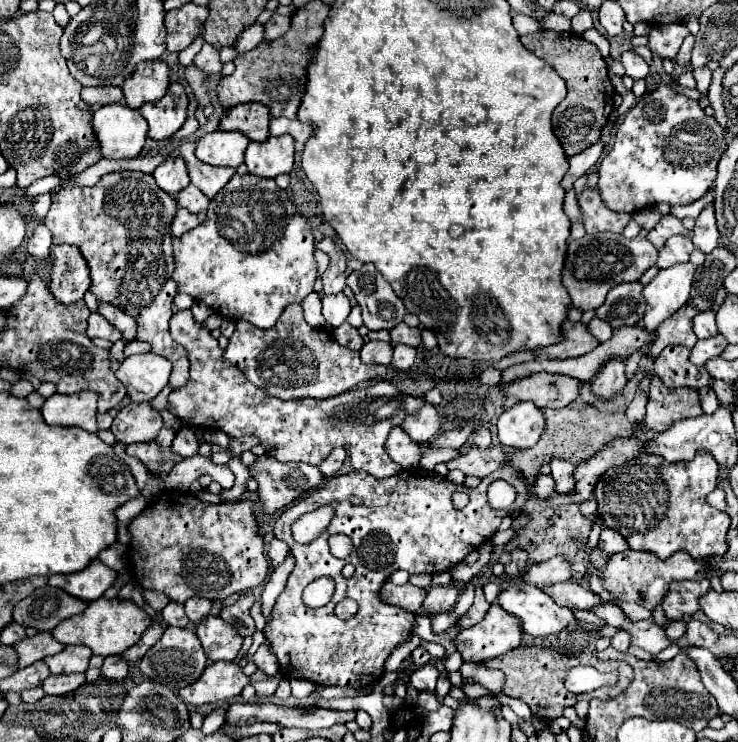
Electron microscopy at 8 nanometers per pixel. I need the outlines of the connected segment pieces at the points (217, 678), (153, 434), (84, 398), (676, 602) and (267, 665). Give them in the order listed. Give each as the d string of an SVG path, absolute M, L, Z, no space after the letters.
M213 662L207 666L203 676L179 690L179 696L185 704L203 706L217 704L239 696L241 690L249 684L249 676L243 674L241 666L235 662Z
M149 402L129 404L113 420L111 432L115 438L127 448L135 442L149 442L155 440L163 426L161 414L149 406Z
M81 390L71 396L53 394L45 400L43 418L47 424L55 426L77 426L87 432L97 432L97 394L91 390Z
M683 580L673 582L669 588L669 594L663 598L661 608L665 610L667 622L681 620L685 616L691 616L699 610L699 596L709 592L709 580Z
M263 640L263 644L261 644L259 650L253 654L251 660L253 660L255 666L257 666L259 670L263 670L265 674L275 674L275 672L279 670L279 664L275 662L275 656L271 654L271 650L269 650L269 646L267 646L267 640Z

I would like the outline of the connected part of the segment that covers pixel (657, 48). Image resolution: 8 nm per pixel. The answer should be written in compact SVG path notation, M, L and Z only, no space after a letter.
M671 24L671 26L653 26L649 34L649 48L653 54L661 58L673 60L687 38L689 30L683 24Z

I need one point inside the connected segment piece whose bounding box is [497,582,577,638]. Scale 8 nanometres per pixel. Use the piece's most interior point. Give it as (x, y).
(539, 615)

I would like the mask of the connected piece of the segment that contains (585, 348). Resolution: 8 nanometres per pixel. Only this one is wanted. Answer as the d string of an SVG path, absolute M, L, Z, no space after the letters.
M567 320L563 324L563 342L555 344L555 346L547 346L547 348L539 348L539 360L545 360L545 358L577 358L577 356L583 356L587 352L591 352L599 340L589 334L587 330L587 324L583 322L571 322Z

